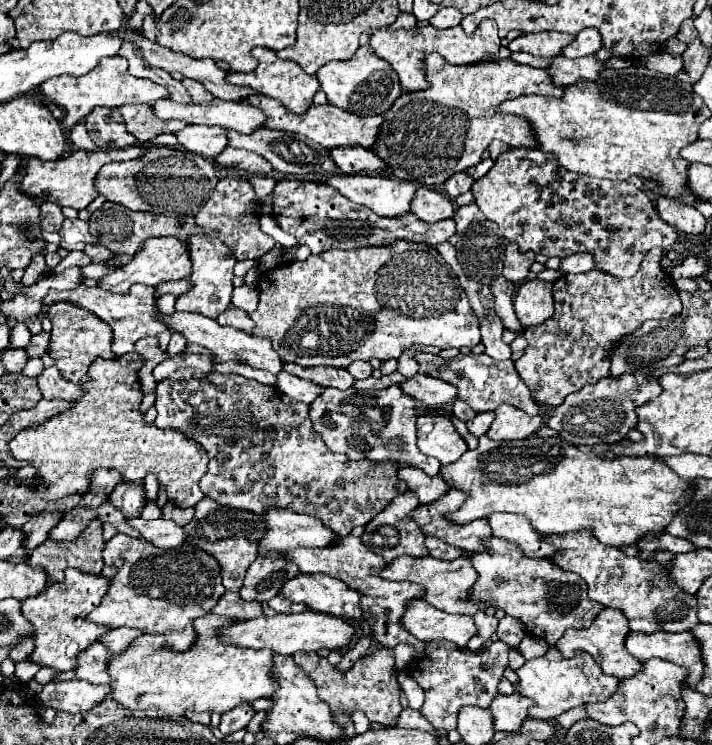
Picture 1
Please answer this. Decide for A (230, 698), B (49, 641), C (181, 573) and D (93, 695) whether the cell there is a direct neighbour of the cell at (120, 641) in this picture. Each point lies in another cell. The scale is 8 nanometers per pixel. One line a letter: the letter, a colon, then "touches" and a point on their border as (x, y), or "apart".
A: touches (129, 645)
B: touches (103, 635)
C: touches (128, 627)
D: apart

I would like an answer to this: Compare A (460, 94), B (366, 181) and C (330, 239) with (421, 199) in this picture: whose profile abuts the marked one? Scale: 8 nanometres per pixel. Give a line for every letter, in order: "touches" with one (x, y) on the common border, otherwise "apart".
A: touches (429, 188)
B: touches (413, 198)
C: touches (429, 222)

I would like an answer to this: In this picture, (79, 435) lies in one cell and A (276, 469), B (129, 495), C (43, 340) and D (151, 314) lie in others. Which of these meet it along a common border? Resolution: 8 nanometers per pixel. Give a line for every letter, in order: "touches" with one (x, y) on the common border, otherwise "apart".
A: touches (198, 443)
B: touches (133, 481)
C: apart
D: touches (125, 354)

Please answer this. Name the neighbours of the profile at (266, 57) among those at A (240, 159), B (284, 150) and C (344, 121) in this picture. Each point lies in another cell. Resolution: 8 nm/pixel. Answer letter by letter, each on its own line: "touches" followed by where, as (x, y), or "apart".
A: apart
B: apart
C: touches (289, 109)

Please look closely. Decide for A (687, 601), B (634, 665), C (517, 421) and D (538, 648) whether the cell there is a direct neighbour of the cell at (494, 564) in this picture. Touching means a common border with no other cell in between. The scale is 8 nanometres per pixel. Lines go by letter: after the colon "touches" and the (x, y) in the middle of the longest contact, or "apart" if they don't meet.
A: touches (581, 578)
B: touches (580, 629)
C: apart
D: touches (539, 638)

